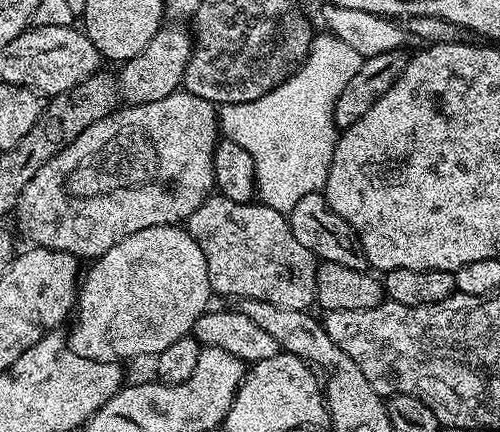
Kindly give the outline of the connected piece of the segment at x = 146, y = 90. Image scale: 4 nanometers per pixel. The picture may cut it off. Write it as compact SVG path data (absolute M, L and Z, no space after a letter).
M179 23L164 24L145 43L145 51L141 55L133 55L133 59L122 62L120 73L117 73L119 82L119 96L127 105L141 103L157 103L157 99L165 99L165 95L173 95L183 84L185 67L189 63L191 54L192 34L183 30Z

